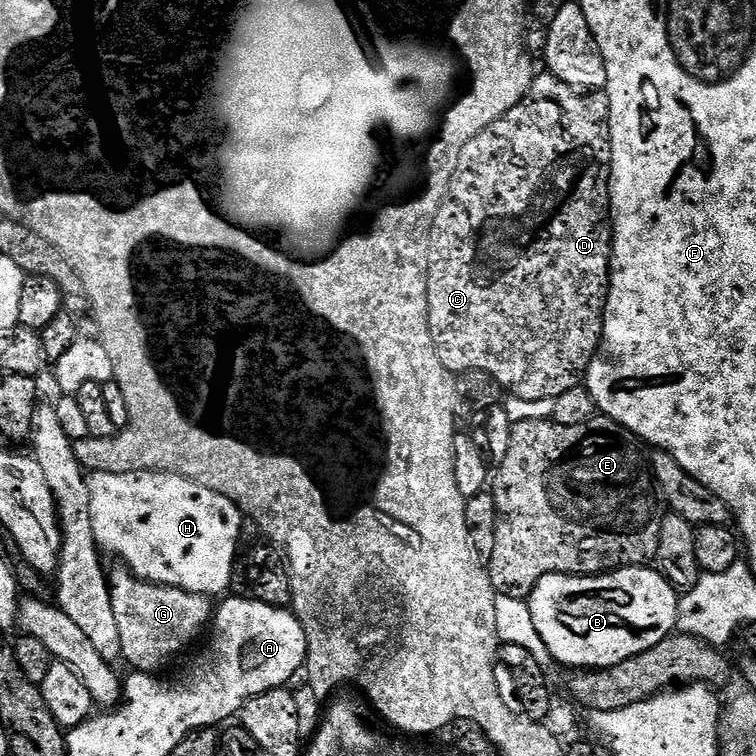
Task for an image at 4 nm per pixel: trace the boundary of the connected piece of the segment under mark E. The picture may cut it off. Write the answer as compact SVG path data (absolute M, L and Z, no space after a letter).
M598 414L590 422L586 422L582 426L562 426L556 423L553 419L542 420L524 420L513 423L512 433L510 434L509 450L506 452L505 460L498 464L498 467L494 472L494 495L496 498L496 533L494 534L494 554L487 557L486 567L488 570L488 576L492 580L492 587L496 589L497 593L502 595L508 595L510 598L520 599L527 601L531 596L532 591L538 586L538 582L542 578L546 578L550 574L562 574L563 576L602 576L610 572L616 572L619 568L642 568L651 565L656 559L658 554L658 538L662 534L662 522L664 521L665 513L660 512L662 509L662 500L658 495L658 489L656 487L655 479L652 475L652 469L646 456L640 453L642 449L641 441L630 430L623 428L618 422L614 422L609 416Z

